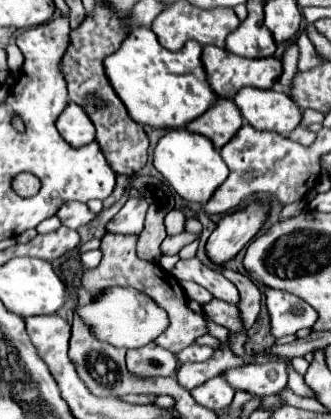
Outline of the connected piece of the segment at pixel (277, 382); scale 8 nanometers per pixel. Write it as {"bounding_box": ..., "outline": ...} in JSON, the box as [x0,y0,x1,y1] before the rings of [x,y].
{"bounding_box":[223,356,293,396],"outline":[[[281,356],[273,362],[265,364],[245,364],[241,368],[229,370],[223,374],[227,382],[237,388],[237,390],[247,390],[257,396],[267,396],[267,394],[277,394],[287,386],[287,366],[293,358]]]}

